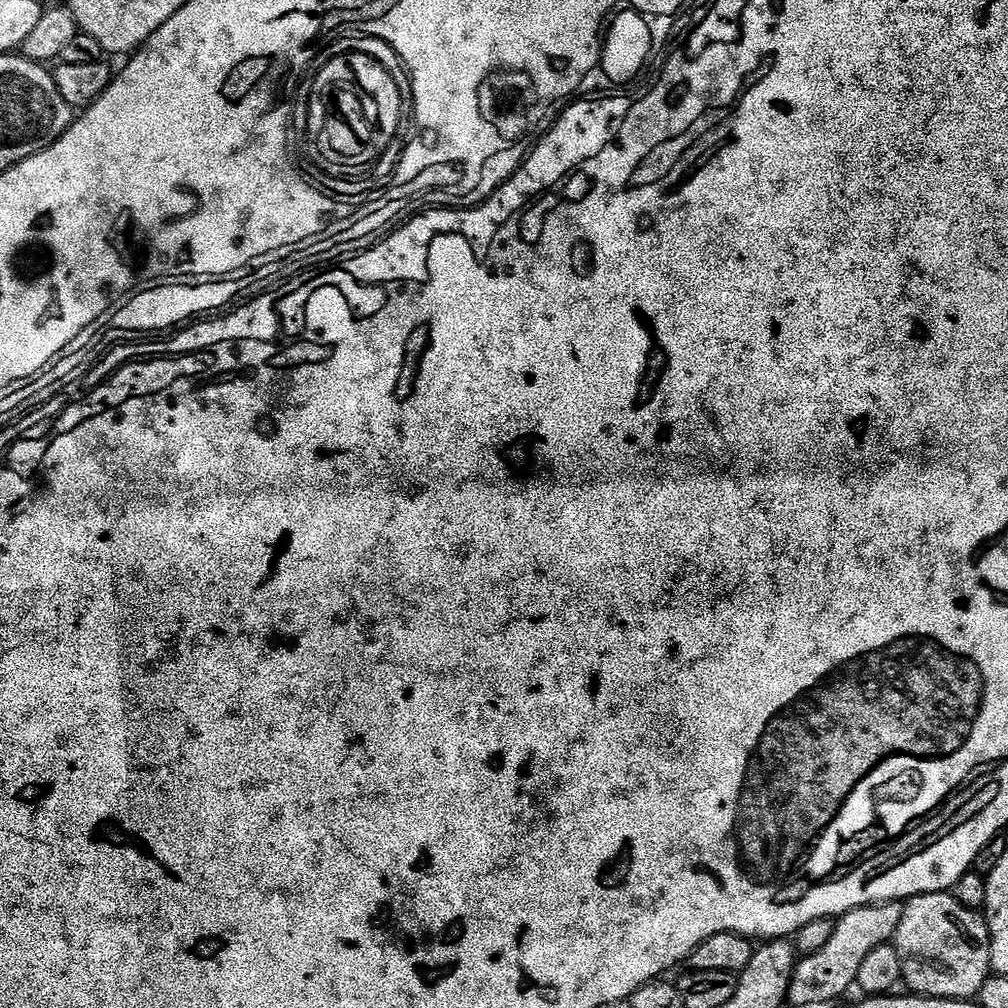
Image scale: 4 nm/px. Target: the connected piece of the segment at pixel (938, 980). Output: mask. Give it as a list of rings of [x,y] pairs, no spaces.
[[[931,892],[913,896],[904,904],[902,922],[896,931],[894,941],[898,958],[902,958],[903,983],[909,984],[917,996],[934,996],[938,1000],[971,1001],[979,997],[982,986],[992,972],[992,936],[983,915],[962,906],[955,896],[948,892]]]

